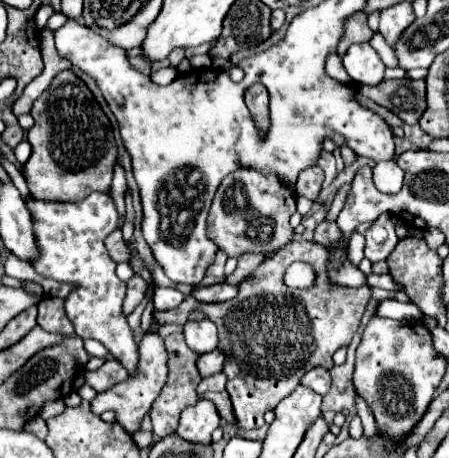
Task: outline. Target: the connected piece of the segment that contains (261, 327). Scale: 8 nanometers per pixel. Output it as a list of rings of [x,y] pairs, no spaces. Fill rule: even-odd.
[[[292,241],[292,245],[286,245],[272,257],[264,259],[258,269],[238,285],[238,295],[232,301],[200,303],[188,295],[176,309],[152,313],[162,325],[184,325],[184,313],[202,311],[218,327],[218,349],[226,355],[222,373],[228,377],[226,391],[230,393],[238,427],[262,427],[264,413],[274,409],[288,393],[292,393],[308,369],[330,369],[334,365],[334,351],[348,345],[360,327],[372,293],[370,287],[344,289],[332,285],[332,281],[326,277],[326,261],[328,249],[324,249],[324,245],[316,241]],[[304,259],[316,269],[316,283],[306,291],[286,291],[282,281],[286,267]],[[304,311],[310,325],[304,325]]]

